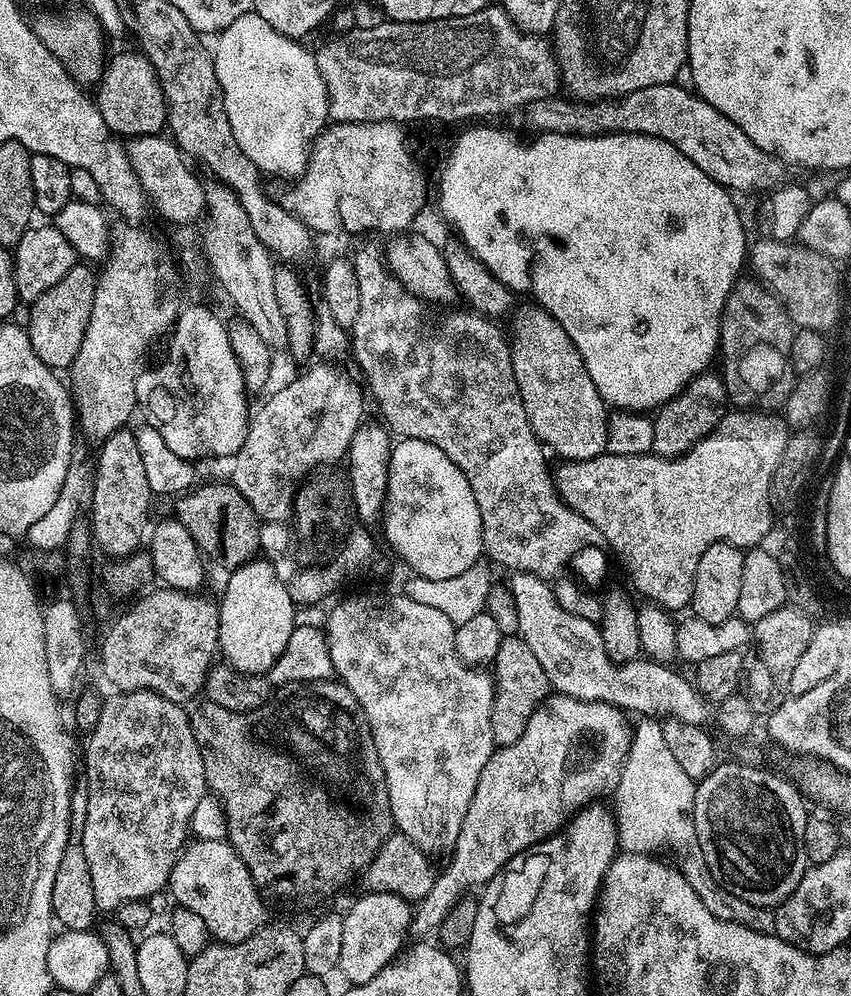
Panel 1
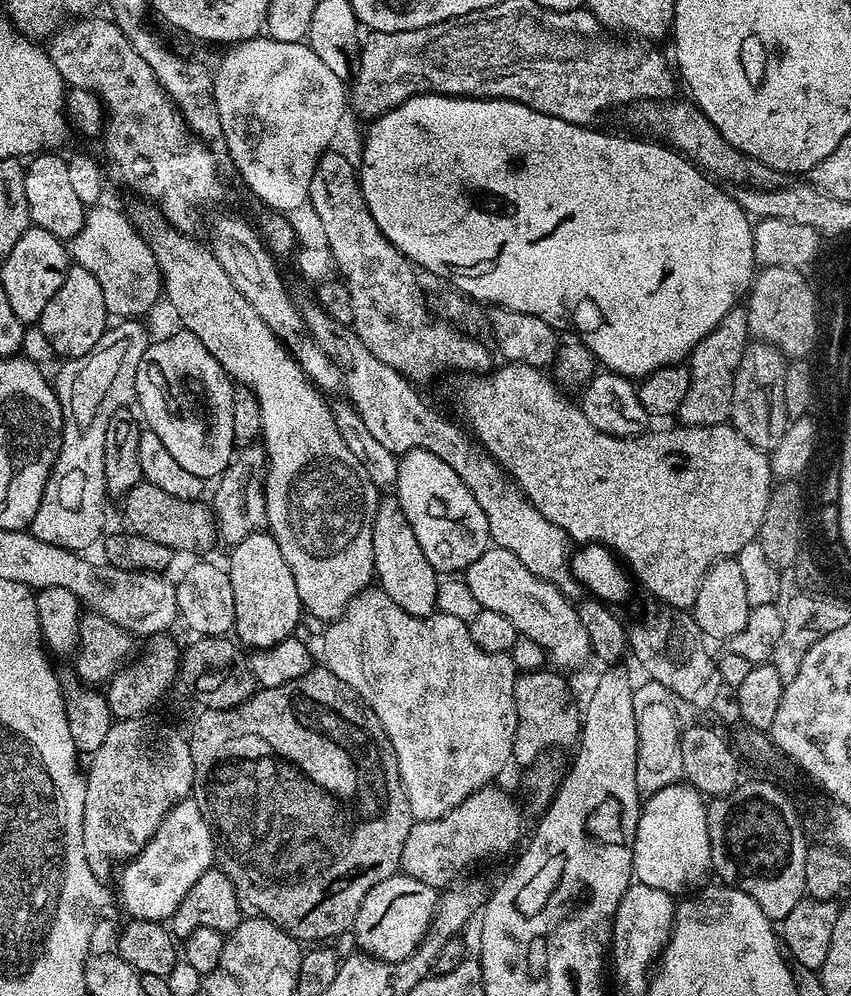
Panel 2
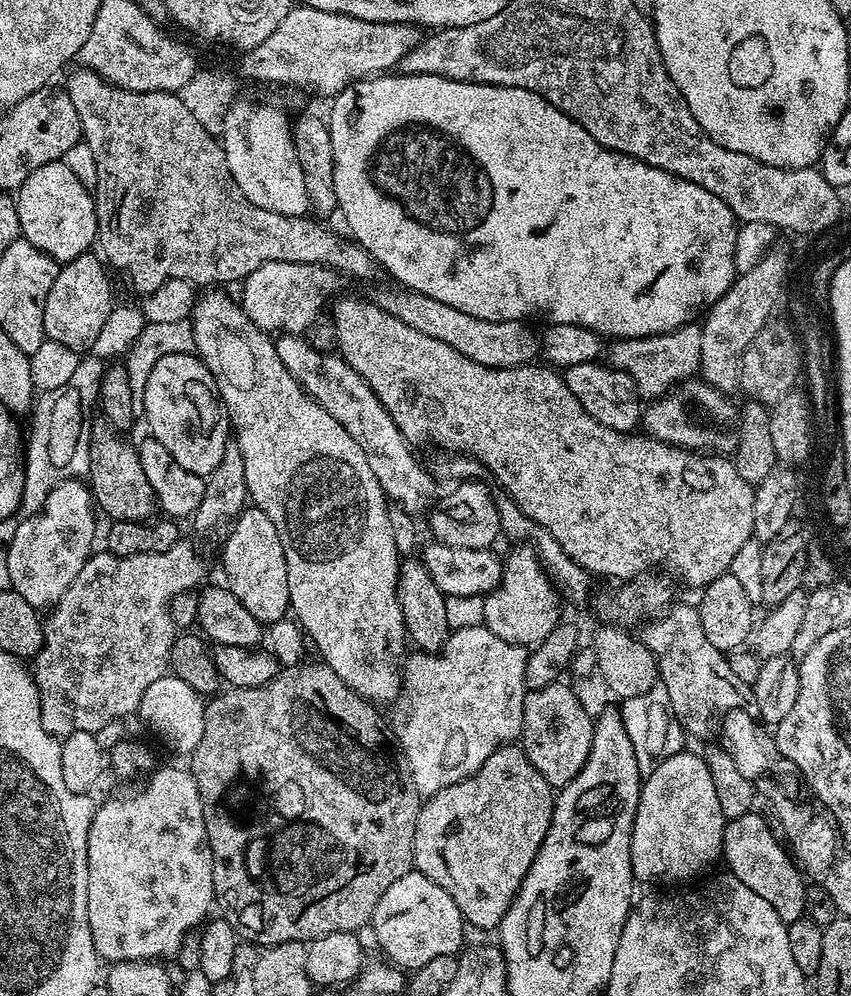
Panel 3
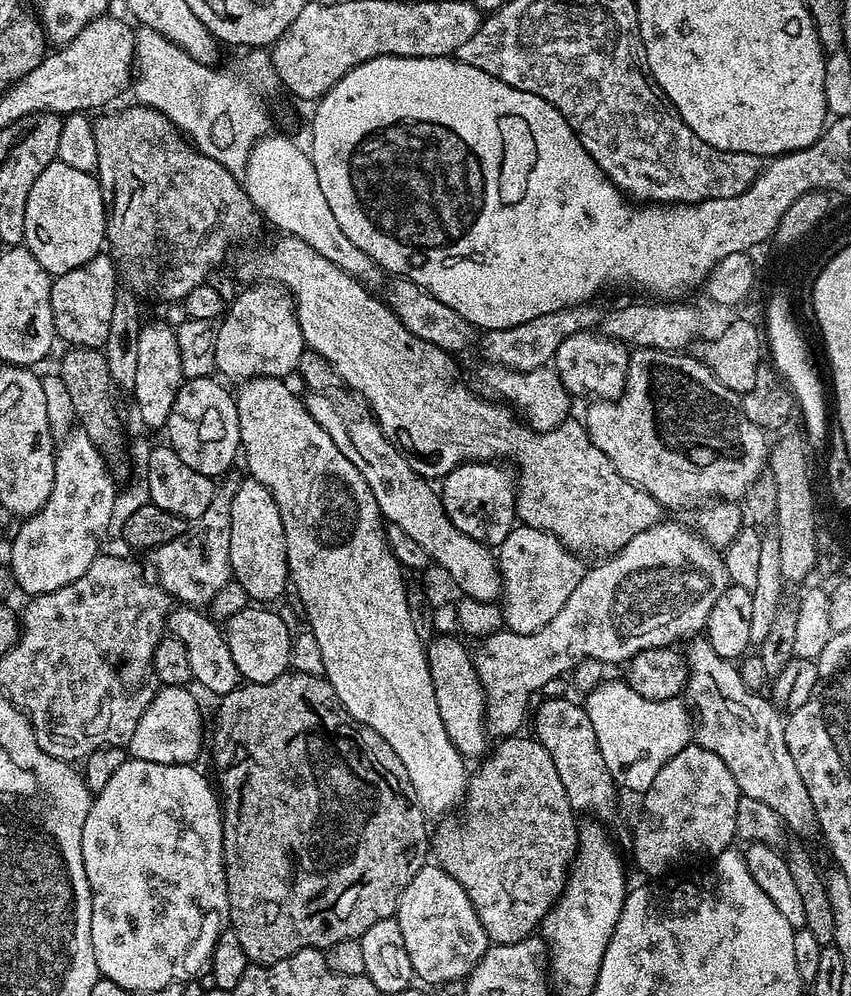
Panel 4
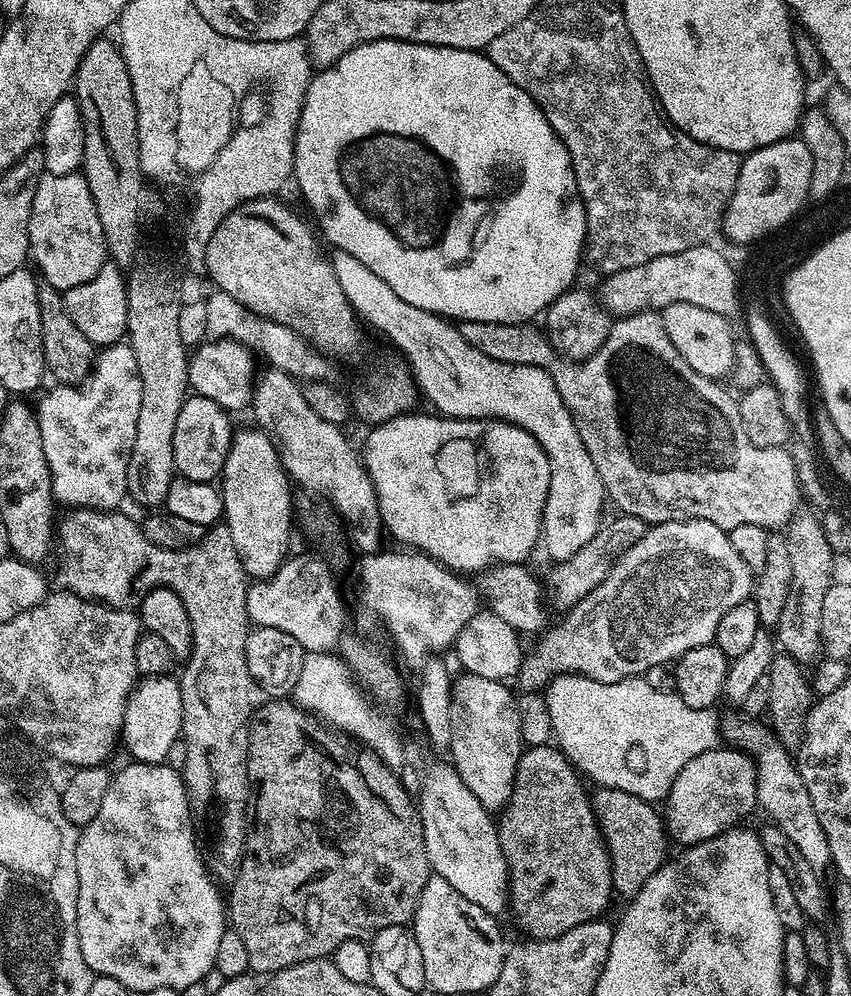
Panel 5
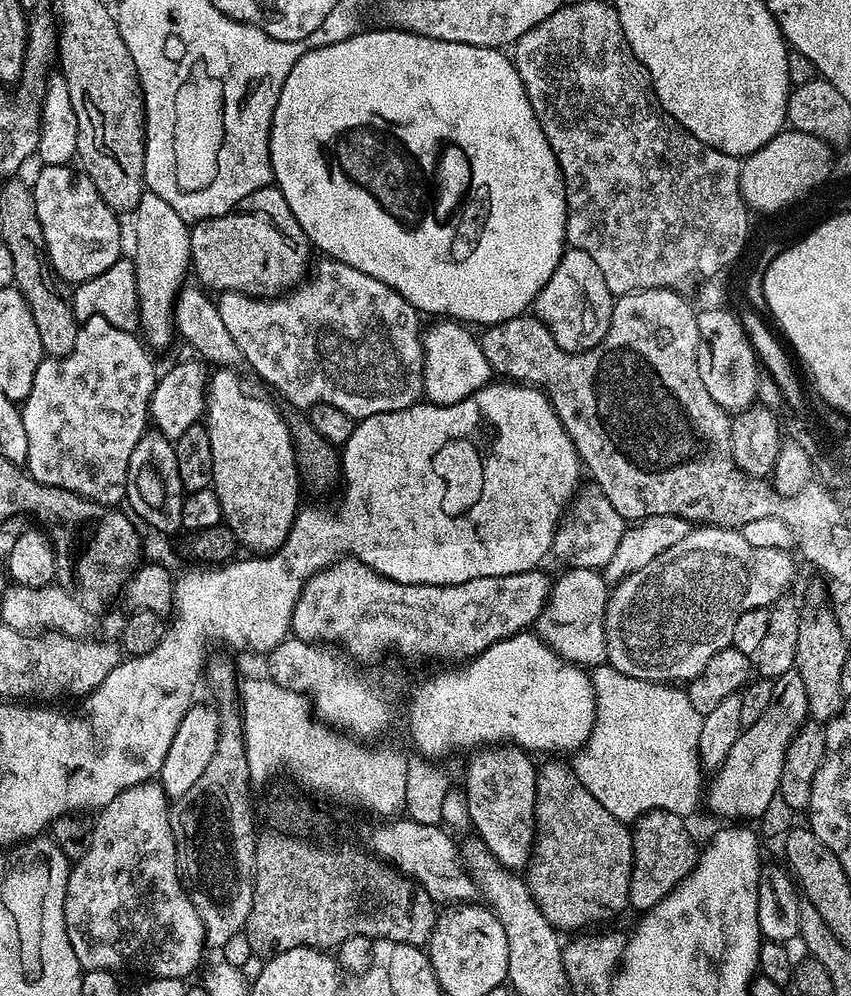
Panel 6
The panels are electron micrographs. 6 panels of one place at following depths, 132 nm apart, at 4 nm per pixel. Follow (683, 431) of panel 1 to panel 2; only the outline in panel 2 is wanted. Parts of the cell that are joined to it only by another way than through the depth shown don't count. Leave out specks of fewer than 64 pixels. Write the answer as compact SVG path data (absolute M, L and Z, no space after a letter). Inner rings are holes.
M740 306L729 310L722 322L718 322L718 326L714 326L714 330L710 330L710 334L702 338L702 342L698 342L698 346L692 351L688 368L690 390L686 390L686 398L682 398L682 406L678 413L681 425L701 428L729 423L734 398L734 374L749 343L747 314Z

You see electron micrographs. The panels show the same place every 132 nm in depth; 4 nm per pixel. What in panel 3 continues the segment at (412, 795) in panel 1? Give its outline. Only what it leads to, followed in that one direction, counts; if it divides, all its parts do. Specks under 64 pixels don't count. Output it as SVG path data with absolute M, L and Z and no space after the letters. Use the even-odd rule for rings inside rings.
M481 623L468 629L449 631L447 642L438 652L416 650L413 653L402 664L402 687L394 704L394 736L412 787L421 797L427 798L474 775L494 750L513 743L523 733L524 697L528 692L526 664L530 652L522 645L502 641Z

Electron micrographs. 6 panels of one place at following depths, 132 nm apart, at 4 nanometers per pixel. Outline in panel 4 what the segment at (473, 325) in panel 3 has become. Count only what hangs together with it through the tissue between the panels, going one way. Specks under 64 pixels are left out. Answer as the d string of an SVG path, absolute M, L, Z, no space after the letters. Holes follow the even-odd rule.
M581 302L558 306L554 314L538 314L538 318L530 318L530 322L522 322L522 326L510 326L506 330L484 332L479 337L478 348L484 351L483 359L490 364L500 364L503 368L529 372L538 370L553 363L558 346L570 338L570 334L587 332L599 325L601 309L595 308L595 303Z

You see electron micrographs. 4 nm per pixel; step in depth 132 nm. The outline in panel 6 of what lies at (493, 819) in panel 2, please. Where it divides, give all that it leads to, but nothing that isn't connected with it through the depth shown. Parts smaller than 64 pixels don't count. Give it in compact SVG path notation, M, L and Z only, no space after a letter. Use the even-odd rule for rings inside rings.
M560 758L545 759L548 761L544 765L541 763L536 769L536 841L532 844L532 855L528 857L526 865L526 873L528 872L526 883L534 902L542 910L546 922L553 924L557 930L565 930L564 928L584 930L588 928L587 924L600 924L603 920L612 920L620 911L628 908L628 891L632 873L632 833L625 821L614 818L614 814L610 814L610 810L606 810L606 806L602 806L602 802L598 802L598 798L594 798L594 794L590 794L590 790L586 790L586 786L582 786L582 782L578 782L571 763L563 764L560 760L552 759Z

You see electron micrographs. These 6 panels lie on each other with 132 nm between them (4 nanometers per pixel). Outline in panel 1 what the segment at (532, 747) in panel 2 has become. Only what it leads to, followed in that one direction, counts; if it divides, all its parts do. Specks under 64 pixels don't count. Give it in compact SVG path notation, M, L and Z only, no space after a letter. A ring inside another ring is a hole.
M519 635L503 637L494 659L495 666L496 693L490 718L490 730L493 745L505 748L518 742L518 738L522 738L522 730L526 730L526 722L530 722L536 707L548 699L550 685L546 678L546 670L542 670L538 658L534 658L534 650L530 650L530 646L526 646L526 642L521 640Z

